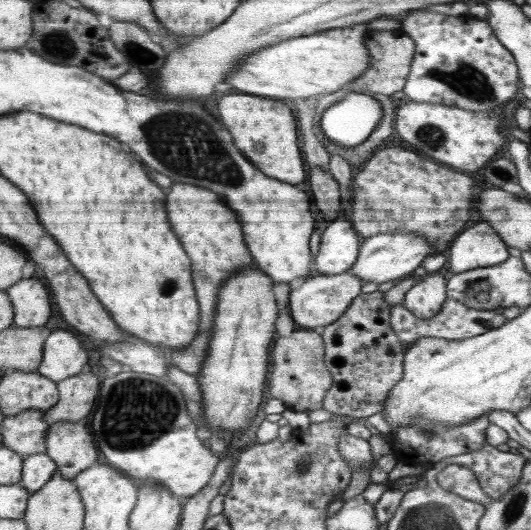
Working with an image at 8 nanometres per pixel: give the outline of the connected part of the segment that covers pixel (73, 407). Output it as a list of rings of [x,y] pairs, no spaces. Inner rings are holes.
[[[89,370],[60,381],[59,401],[46,411],[45,419],[51,424],[66,420],[80,421],[84,415],[92,411],[100,386],[100,379]]]

